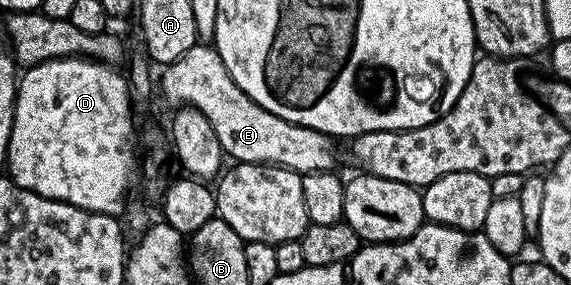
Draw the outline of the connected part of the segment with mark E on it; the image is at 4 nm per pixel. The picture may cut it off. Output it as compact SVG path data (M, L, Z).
M196 43L181 59L162 70L163 89L172 97L175 103L186 103L192 109L200 109L213 123L213 131L217 131L217 139L221 143L224 154L232 162L253 163L254 165L278 165L281 169L291 169L294 173L326 173L334 170L336 142L327 134L310 129L304 125L294 125L261 107L256 101L251 101L241 87L229 75L225 63L221 63L221 55L210 44Z

